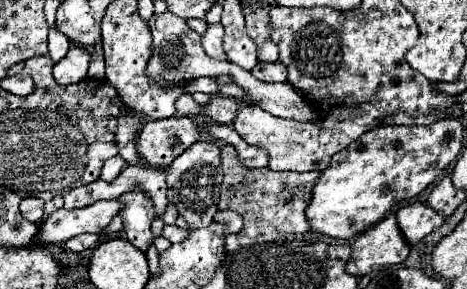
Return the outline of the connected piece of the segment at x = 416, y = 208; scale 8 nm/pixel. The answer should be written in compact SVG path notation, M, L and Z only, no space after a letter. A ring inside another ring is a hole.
M421 202L405 204L397 208L395 214L397 214L399 228L403 230L403 236L407 238L409 244L417 244L423 236L427 236L429 232L433 232L445 222L443 212L433 210L431 206Z

